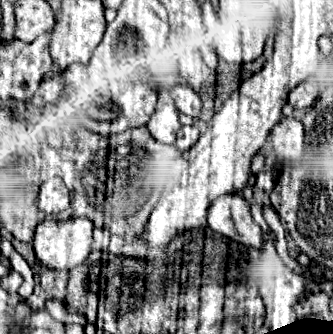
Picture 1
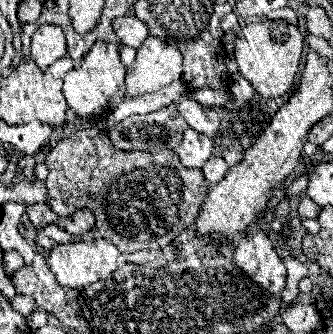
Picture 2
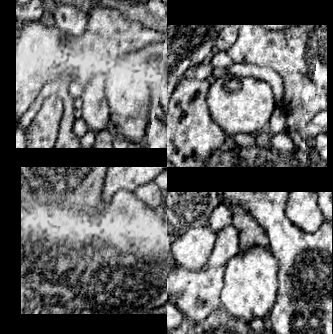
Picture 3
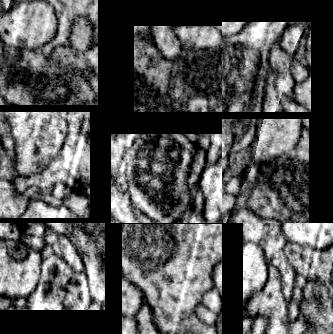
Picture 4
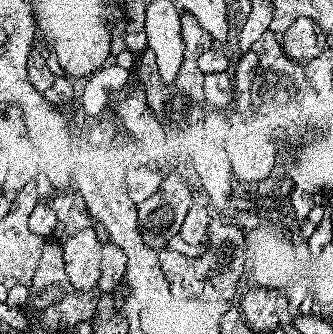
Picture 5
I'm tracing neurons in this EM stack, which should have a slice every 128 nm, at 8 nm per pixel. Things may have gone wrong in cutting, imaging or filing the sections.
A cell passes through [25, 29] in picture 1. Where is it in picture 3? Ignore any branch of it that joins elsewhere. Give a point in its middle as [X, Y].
[303, 211]

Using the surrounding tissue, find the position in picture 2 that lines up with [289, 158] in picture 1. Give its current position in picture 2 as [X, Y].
[315, 195]

